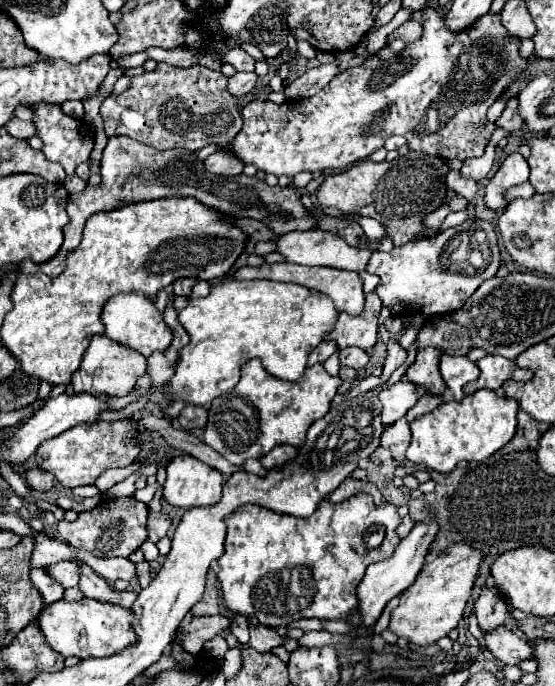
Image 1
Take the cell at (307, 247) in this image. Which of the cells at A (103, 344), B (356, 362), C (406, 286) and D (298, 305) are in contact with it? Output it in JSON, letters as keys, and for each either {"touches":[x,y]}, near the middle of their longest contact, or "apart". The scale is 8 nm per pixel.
{"A":"apart","B":"apart","C":{"touches":[367,261]},"D":"apart"}

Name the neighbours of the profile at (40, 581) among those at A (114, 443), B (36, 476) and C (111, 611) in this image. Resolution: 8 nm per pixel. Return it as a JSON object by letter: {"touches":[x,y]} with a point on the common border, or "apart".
{"A":"apart","B":"apart","C":{"touches":[55,601]}}

